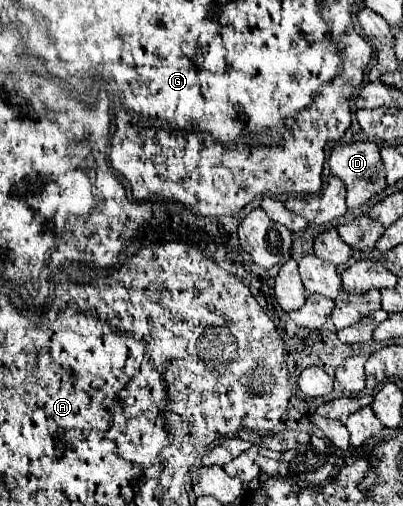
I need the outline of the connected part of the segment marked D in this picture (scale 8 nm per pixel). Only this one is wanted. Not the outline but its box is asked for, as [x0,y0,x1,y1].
[328,141,386,209]

